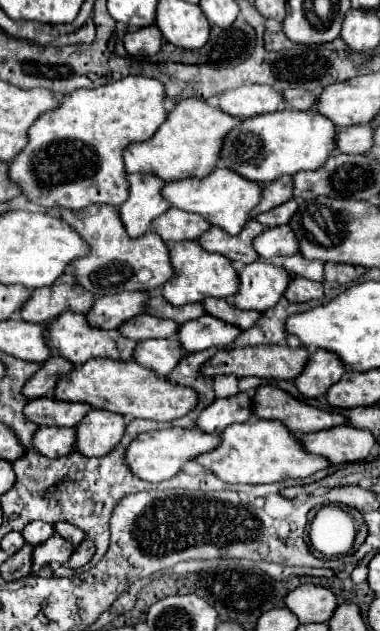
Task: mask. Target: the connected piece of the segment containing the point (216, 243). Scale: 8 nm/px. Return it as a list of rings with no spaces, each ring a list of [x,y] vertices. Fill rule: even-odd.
[[[250,220],[248,226],[244,226],[244,230],[236,236],[230,236],[228,232],[214,226],[206,234],[202,234],[198,242],[208,252],[222,254],[232,262],[250,264],[260,258],[258,252],[254,250],[254,238],[260,236],[262,232],[264,232],[264,226],[258,220]]]

